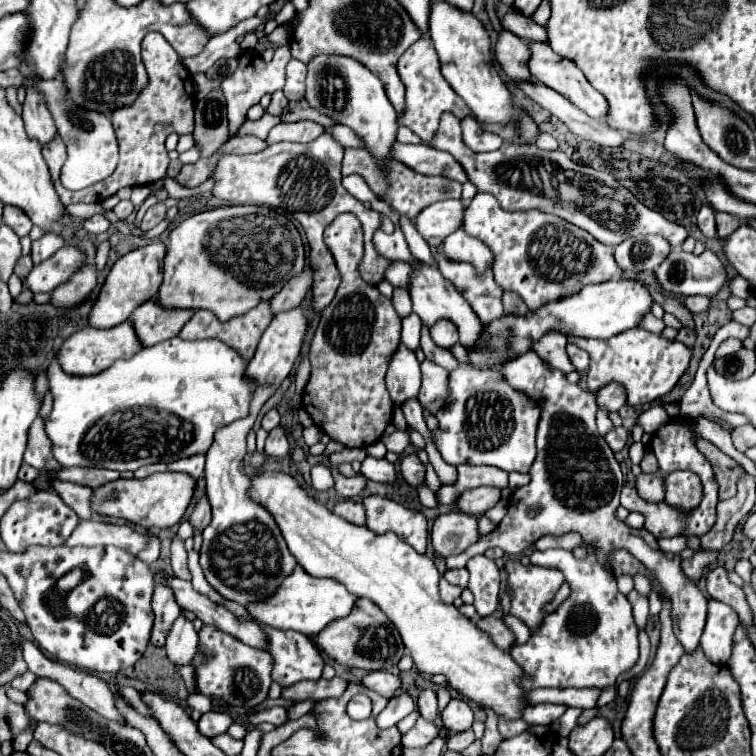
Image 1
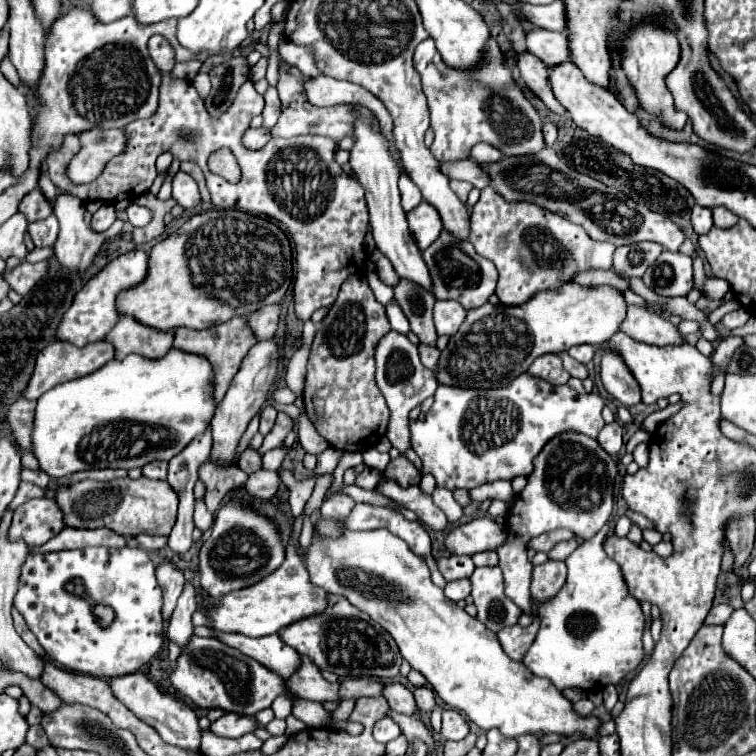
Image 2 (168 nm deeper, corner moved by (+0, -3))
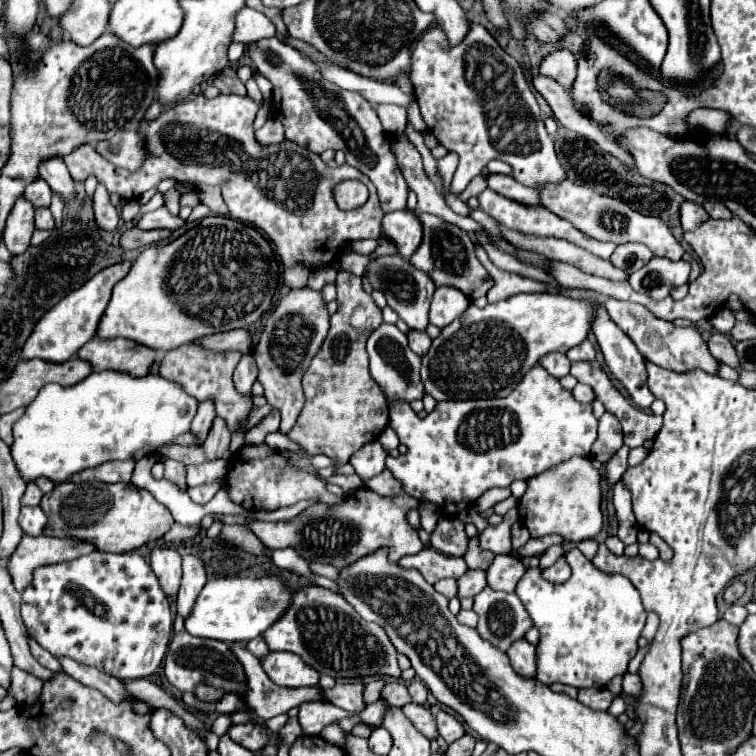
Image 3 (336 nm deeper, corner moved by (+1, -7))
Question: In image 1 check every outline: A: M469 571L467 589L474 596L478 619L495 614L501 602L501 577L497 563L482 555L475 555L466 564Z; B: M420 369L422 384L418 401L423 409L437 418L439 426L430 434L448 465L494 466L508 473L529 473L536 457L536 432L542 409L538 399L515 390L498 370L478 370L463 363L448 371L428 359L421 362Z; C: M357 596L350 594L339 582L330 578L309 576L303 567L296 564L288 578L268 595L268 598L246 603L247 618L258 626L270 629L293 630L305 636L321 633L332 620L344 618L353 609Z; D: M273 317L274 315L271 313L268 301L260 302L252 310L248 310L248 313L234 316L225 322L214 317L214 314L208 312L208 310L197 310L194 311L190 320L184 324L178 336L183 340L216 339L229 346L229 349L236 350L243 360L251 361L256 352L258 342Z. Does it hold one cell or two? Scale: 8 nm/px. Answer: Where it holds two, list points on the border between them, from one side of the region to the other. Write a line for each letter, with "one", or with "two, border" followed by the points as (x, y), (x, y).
A: one
B: two, border (450, 371), (445, 383), (446, 402), (433, 414)
C: one
D: one

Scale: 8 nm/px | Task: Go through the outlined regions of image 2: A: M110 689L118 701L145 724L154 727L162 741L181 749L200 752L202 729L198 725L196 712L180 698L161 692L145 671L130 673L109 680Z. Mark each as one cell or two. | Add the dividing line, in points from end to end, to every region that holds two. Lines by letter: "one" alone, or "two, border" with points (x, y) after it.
A: one

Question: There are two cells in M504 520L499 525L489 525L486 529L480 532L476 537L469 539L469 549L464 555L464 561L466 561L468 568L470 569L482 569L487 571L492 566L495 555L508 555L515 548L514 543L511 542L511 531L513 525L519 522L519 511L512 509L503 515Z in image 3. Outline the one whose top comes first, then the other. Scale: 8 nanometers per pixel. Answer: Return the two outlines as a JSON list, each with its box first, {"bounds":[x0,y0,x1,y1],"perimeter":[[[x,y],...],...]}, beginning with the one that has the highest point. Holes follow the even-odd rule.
[{"bounds":[479,509,519,555],"perimeter":[[[512,509],[503,515],[504,520],[499,525],[489,525],[479,534],[479,544],[482,549],[495,555],[508,555],[515,548],[511,542],[513,525],[519,522],[519,511]]]},{"bounds":[463,535,495,571],"perimeter":[[[476,535],[476,537],[469,539],[469,549],[463,559],[470,569],[487,571],[492,566],[495,554],[482,549],[479,544],[479,535]]]}]

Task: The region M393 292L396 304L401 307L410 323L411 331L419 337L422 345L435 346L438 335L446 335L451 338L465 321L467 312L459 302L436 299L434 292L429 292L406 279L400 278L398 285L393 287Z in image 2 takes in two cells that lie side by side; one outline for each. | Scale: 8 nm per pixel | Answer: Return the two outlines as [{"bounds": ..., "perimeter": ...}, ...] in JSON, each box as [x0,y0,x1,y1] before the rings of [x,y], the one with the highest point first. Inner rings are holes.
[{"bounds":[393,278,438,346],"perimeter":[[[402,278],[393,287],[393,292],[396,304],[401,307],[410,323],[411,331],[419,337],[420,344],[435,346],[438,334],[432,317],[436,300],[434,292]]]},{"bounds":[432,299,467,338],"perimeter":[[[436,299],[432,317],[437,334],[451,338],[465,321],[466,315],[467,312],[459,302]]]}]

